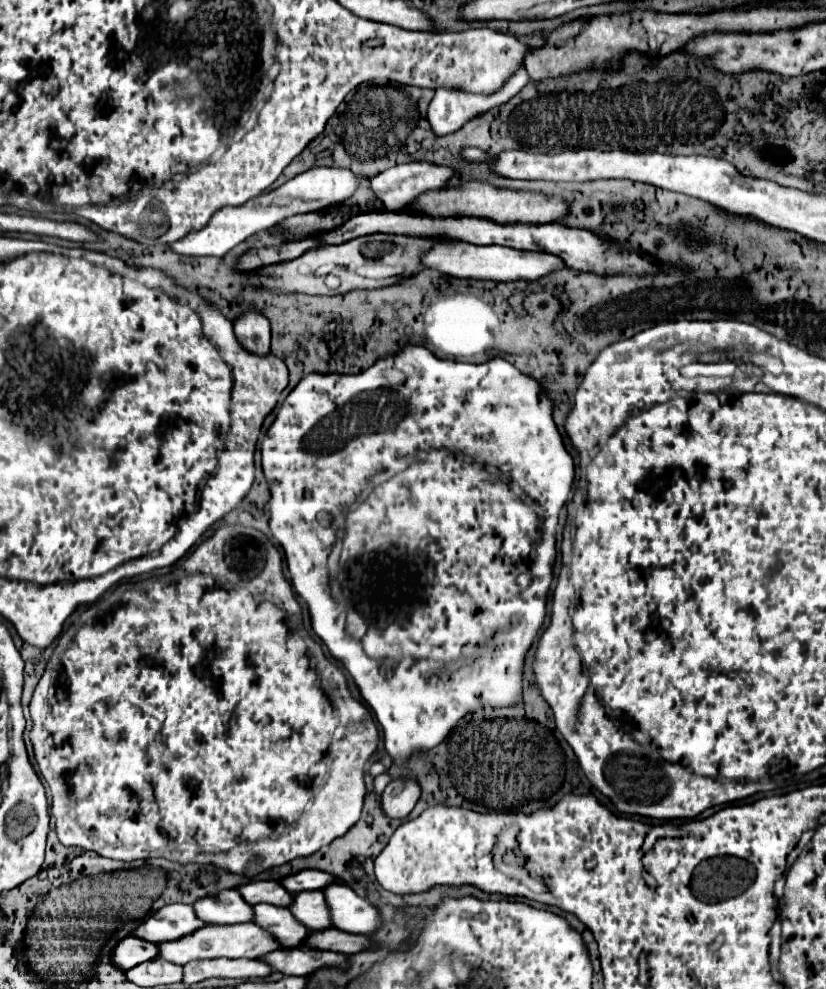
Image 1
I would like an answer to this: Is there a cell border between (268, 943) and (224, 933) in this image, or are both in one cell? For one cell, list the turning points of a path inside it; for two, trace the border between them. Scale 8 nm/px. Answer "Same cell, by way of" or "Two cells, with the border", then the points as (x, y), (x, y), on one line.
Same cell, by way of (256, 940)

